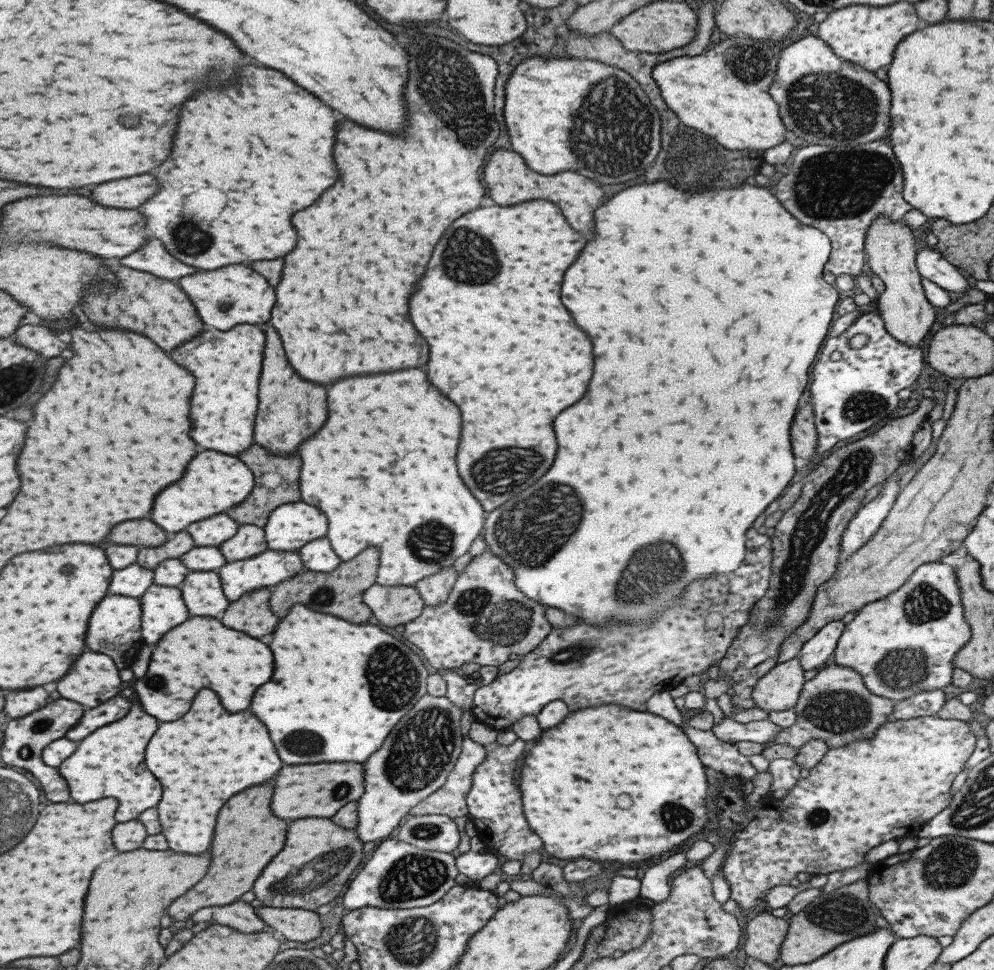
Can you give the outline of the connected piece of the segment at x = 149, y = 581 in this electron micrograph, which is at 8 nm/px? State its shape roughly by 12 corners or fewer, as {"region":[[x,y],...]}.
{"region":[[137,562],[116,570],[110,594],[139,599],[154,571]]}

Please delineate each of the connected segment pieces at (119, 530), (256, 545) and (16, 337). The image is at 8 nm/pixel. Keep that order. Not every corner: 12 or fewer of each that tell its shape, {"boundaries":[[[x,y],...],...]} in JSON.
{"boundaries":[[[150,520],[118,524],[116,544],[156,548],[170,538]],[[240,525],[219,546],[227,562],[246,560],[267,549],[265,531]],[[23,325],[14,332],[20,343],[44,356],[70,348],[48,326]]]}

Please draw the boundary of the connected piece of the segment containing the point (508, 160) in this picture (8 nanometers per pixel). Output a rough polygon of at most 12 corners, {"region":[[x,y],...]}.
{"region":[[499,148],[482,168],[500,206],[548,200],[578,232],[594,232],[608,198],[572,171],[546,176]]}

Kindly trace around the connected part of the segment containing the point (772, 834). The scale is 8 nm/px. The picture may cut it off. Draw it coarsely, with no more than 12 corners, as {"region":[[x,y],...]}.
{"region":[[891,719],[783,798],[712,804],[753,915],[800,872],[873,864],[948,806],[970,722]]}

